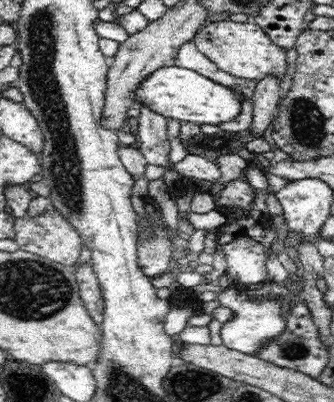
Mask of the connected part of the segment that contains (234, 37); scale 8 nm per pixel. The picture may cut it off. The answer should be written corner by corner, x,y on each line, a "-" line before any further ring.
231,20
211,22
200,28
192,40
208,59
234,76
254,79
258,83
264,76
276,74
280,83
286,71
286,49
276,46
252,20
244,23

